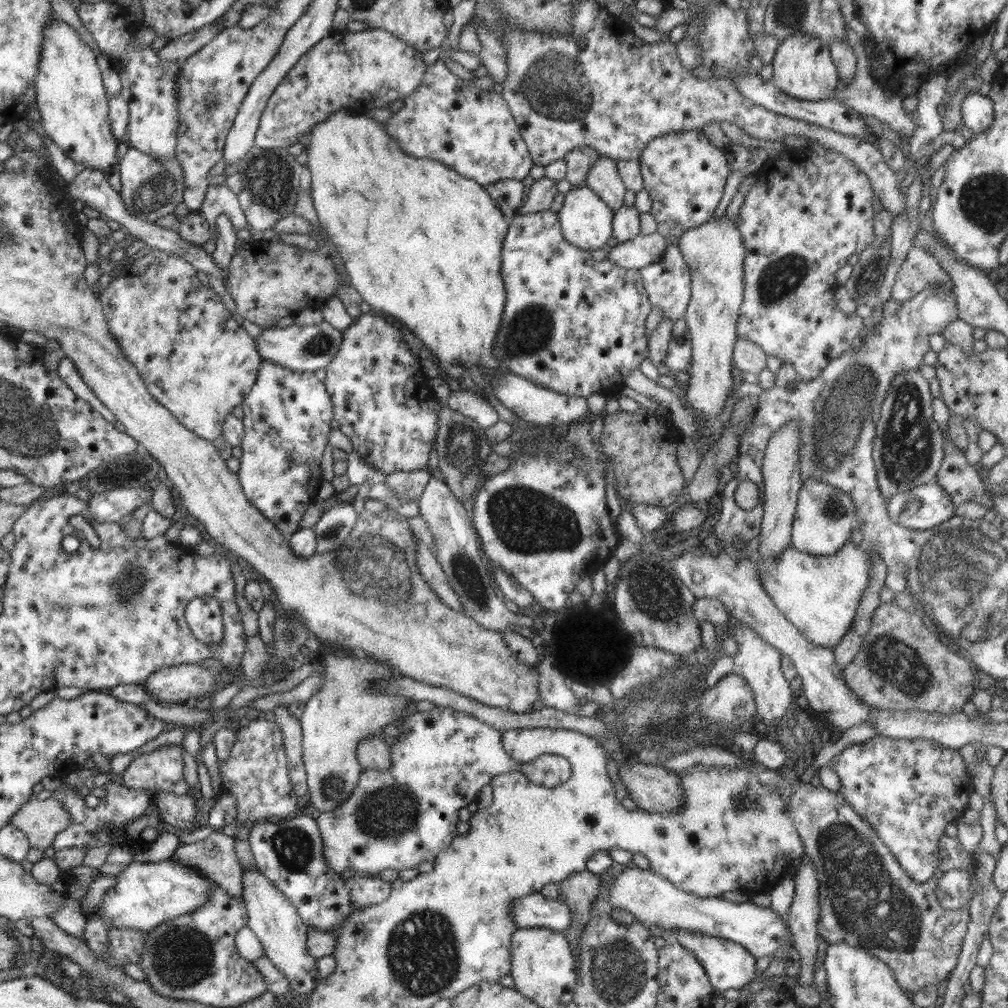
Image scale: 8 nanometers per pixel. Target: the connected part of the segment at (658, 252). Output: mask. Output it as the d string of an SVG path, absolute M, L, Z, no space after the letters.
M656 230L652 234L640 233L633 239L618 243L607 253L607 258L626 269L642 269L658 262L666 247L665 236Z

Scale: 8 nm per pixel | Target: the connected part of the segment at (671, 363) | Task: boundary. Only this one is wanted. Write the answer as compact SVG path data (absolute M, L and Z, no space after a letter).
M678 319L675 321L671 339L668 342L667 354L664 360L665 370L671 373L686 371L686 366L691 362L692 347L689 330L686 321Z

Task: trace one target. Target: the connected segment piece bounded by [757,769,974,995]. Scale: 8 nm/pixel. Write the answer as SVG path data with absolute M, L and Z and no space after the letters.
M764 769L757 774L759 782L764 786L775 787L783 796L783 800L787 802L787 807L793 825L795 826L796 832L798 832L800 840L802 841L804 850L808 853L808 856L812 859L812 864L814 865L814 870L817 874L817 879L819 882L819 903L820 903L820 918L818 921L818 932L819 935L824 938L828 943L834 944L847 944L851 947L865 950L874 956L877 956L882 962L887 963L888 968L892 971L898 987L904 990L904 993L909 995L916 994L920 989L925 986L932 985L937 986L939 983L944 981L954 968L957 966L957 962L961 953L961 945L963 944L964 937L967 933L967 924L970 922L971 916L969 915L969 906L960 907L958 910L950 910L947 908L942 908L938 899L936 898L936 893L934 889L936 888L936 883L938 879L948 870L969 870L973 866L973 859L969 855L969 852L958 842L956 837L950 837L946 834L939 838L939 850L946 850L948 852L948 858L942 858L939 856L939 863L936 872L928 879L925 883L917 883L909 877L909 874L900 866L900 863L895 859L890 849L880 840L880 837L875 833L875 830L865 821L861 816L845 802L845 798L836 792L832 792L827 788L822 786L813 787L807 783L798 783L794 785L793 782L788 782L788 780L781 780L781 776L774 770Z

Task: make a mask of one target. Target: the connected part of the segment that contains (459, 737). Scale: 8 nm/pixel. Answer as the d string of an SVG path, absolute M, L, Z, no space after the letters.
M434 707L431 711L417 711L412 710L406 715L402 723L399 725L400 730L398 732L398 740L391 748L391 762L388 771L374 771L370 769L362 770L360 773L358 784L350 795L350 798L346 802L342 802L340 806L337 806L330 812L322 812L318 818L315 819L317 822L324 847L324 858L329 868L336 874L341 874L348 868L354 868L357 872L357 876L361 878L370 878L375 876L382 870L404 870L408 868L418 868L424 860L426 862L433 862L443 850L446 850L453 838L458 835L456 832L458 824L458 814L461 808L467 807L472 801L476 801L476 796L480 789L486 784L492 784L492 780L495 776L504 773L510 773L513 771L522 772L528 777L530 782L537 784L538 786L545 786L546 788L554 788L555 786L563 785L572 773L572 768L569 760L566 757L557 754L541 754L535 755L533 761L528 764L518 764L510 755L503 749L502 746L502 733L492 726L488 726L488 723L481 721L480 719L474 718L472 715L464 714L463 712L454 710L450 707Z

